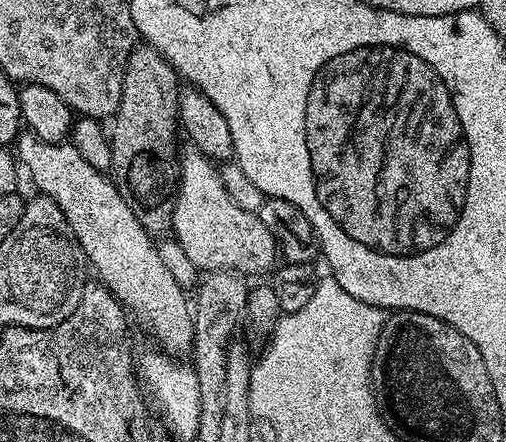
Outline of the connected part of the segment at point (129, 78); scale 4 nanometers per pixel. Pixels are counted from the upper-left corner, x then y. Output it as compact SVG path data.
M139 43L128 58L126 68L124 69L124 82L122 83L122 93L120 94L120 106L116 110L116 114L112 118L114 124L108 128L108 137L111 146L111 166L112 181L115 187L118 188L124 201L128 202L128 210L132 210L132 214L136 214L136 222L140 222L140 226L144 226L144 230L151 234L166 234L171 231L174 223L174 198L178 195L178 170L180 167L180 148L177 148L178 136L180 140L180 125L178 122L178 93L180 91L180 77L178 72L170 63L167 62L155 48L149 44Z

